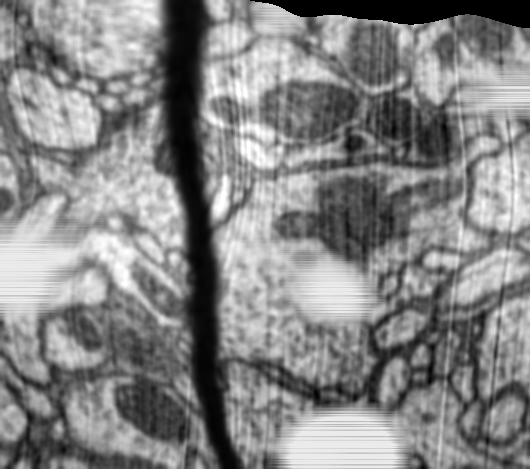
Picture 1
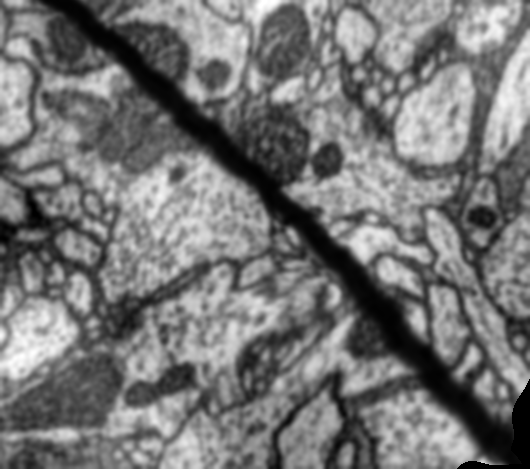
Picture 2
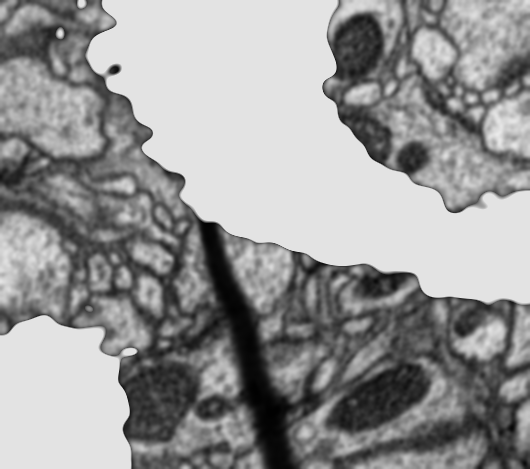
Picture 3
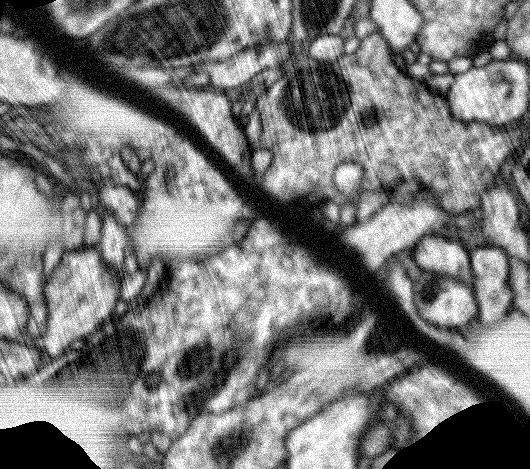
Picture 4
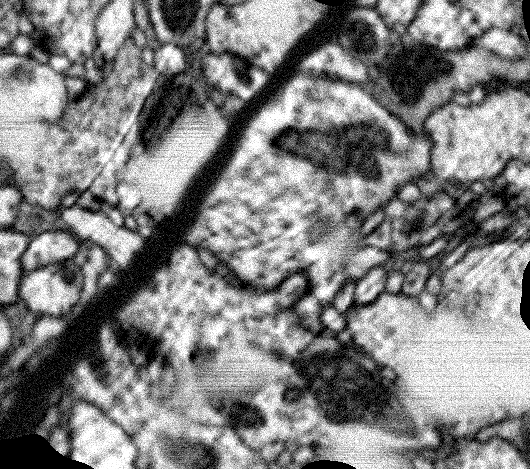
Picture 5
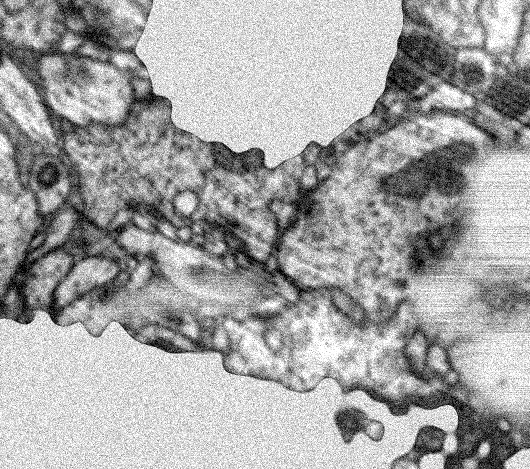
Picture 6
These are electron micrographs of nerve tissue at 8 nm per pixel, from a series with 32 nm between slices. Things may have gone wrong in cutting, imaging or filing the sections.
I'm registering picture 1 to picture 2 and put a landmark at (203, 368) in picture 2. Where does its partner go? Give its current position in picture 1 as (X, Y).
(255, 457)

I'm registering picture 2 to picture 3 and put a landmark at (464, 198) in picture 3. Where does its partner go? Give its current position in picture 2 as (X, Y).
(375, 202)

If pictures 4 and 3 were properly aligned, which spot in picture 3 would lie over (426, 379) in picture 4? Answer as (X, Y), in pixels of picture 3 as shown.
(380, 462)

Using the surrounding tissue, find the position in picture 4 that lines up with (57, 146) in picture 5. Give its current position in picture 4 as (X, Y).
(452, 142)

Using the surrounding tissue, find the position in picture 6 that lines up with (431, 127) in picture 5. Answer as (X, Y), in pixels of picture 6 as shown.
(528, 135)

